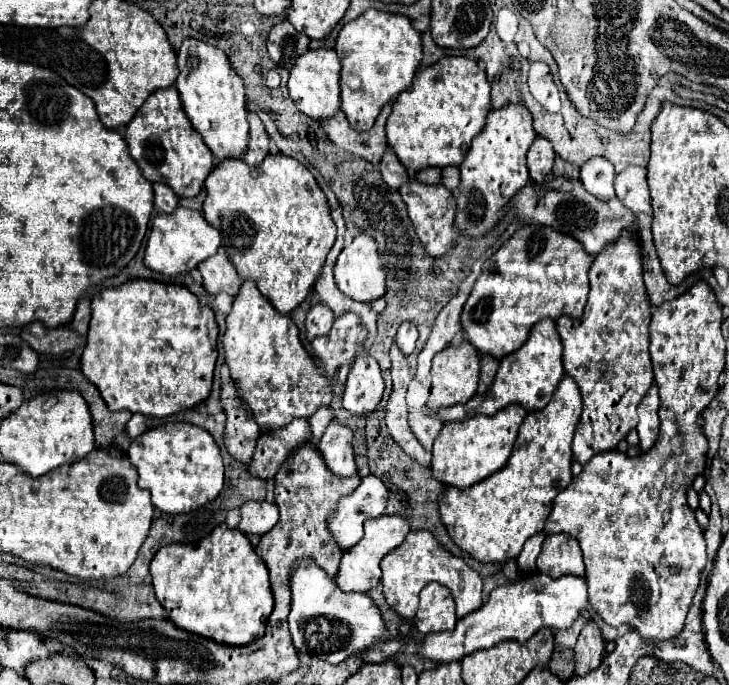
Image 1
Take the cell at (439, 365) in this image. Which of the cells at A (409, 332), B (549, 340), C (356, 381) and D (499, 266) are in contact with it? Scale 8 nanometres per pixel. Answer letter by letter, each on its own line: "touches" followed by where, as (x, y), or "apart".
A: apart
B: touches (451, 406)
C: apart
D: touches (473, 345)

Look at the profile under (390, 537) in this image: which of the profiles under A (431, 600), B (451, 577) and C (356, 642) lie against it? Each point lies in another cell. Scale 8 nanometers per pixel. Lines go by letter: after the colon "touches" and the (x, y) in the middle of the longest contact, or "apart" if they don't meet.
A: apart
B: touches (389, 552)
C: touches (345, 590)

